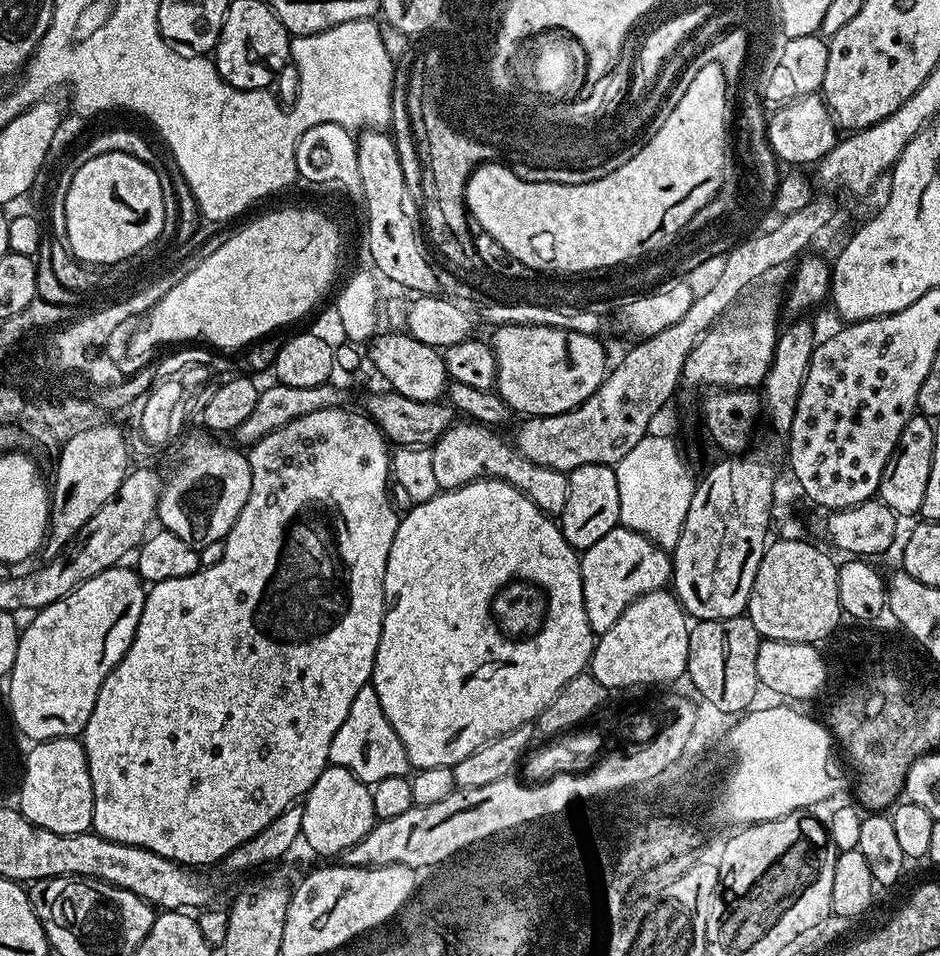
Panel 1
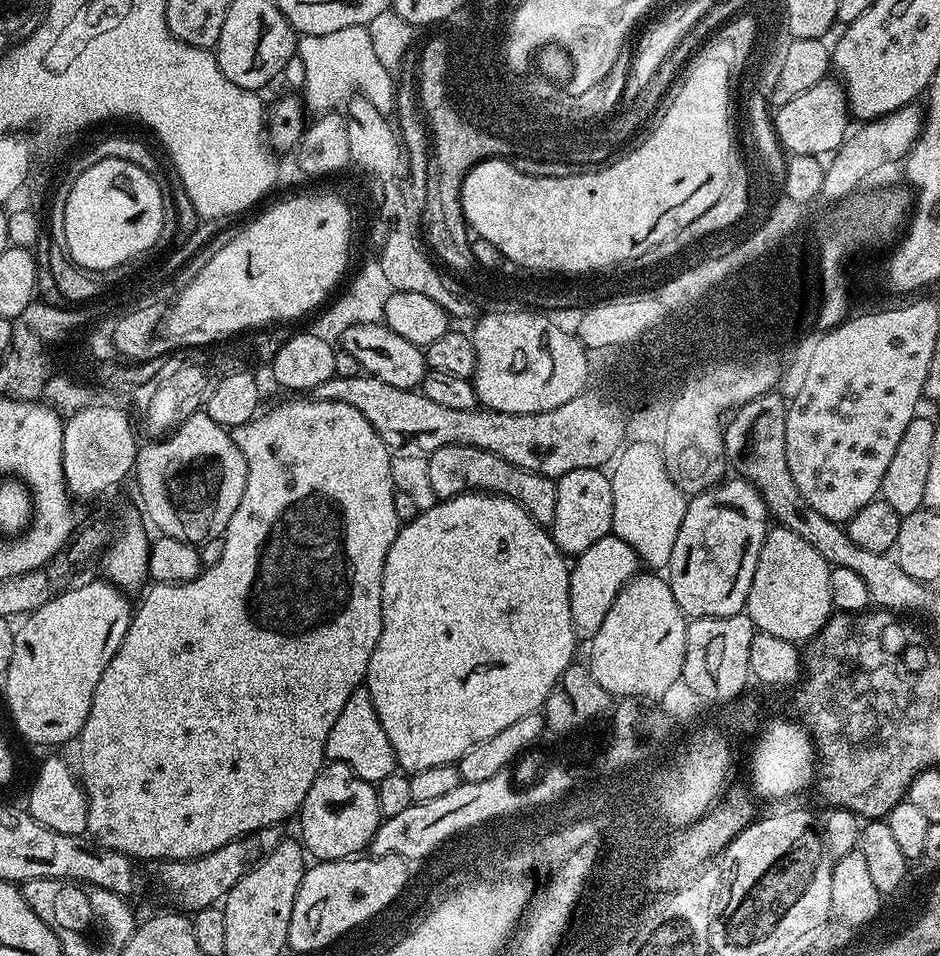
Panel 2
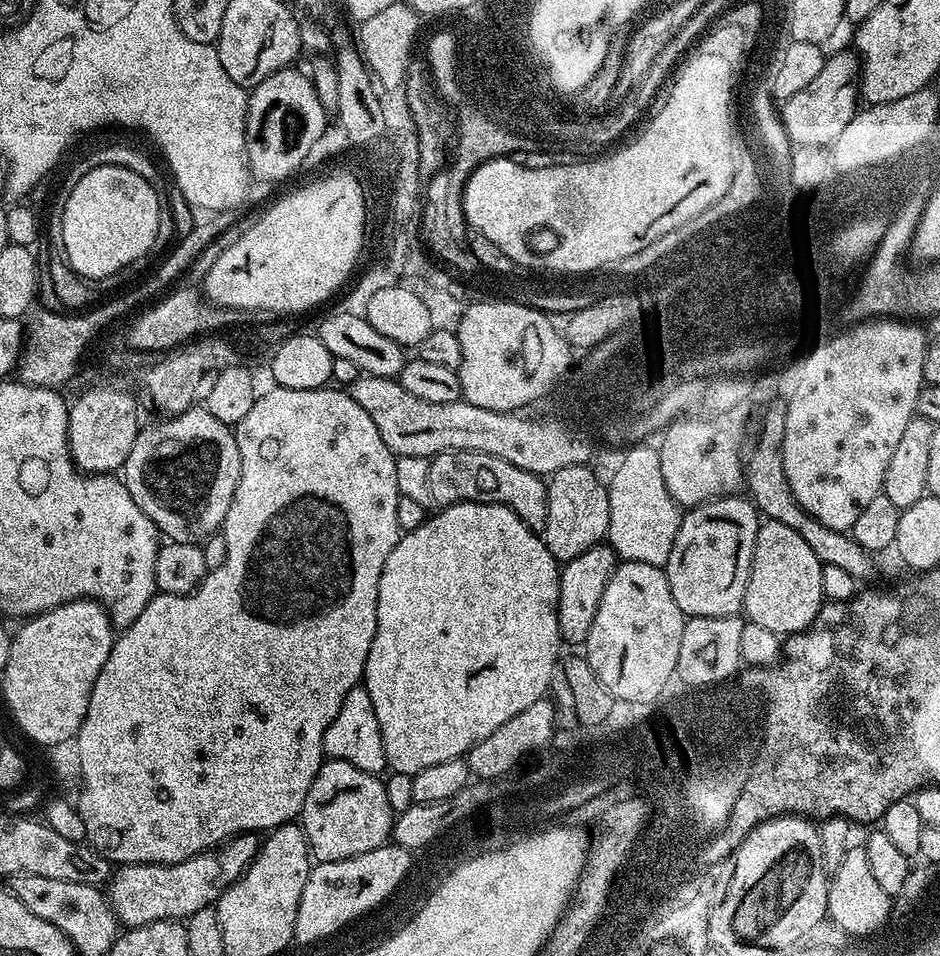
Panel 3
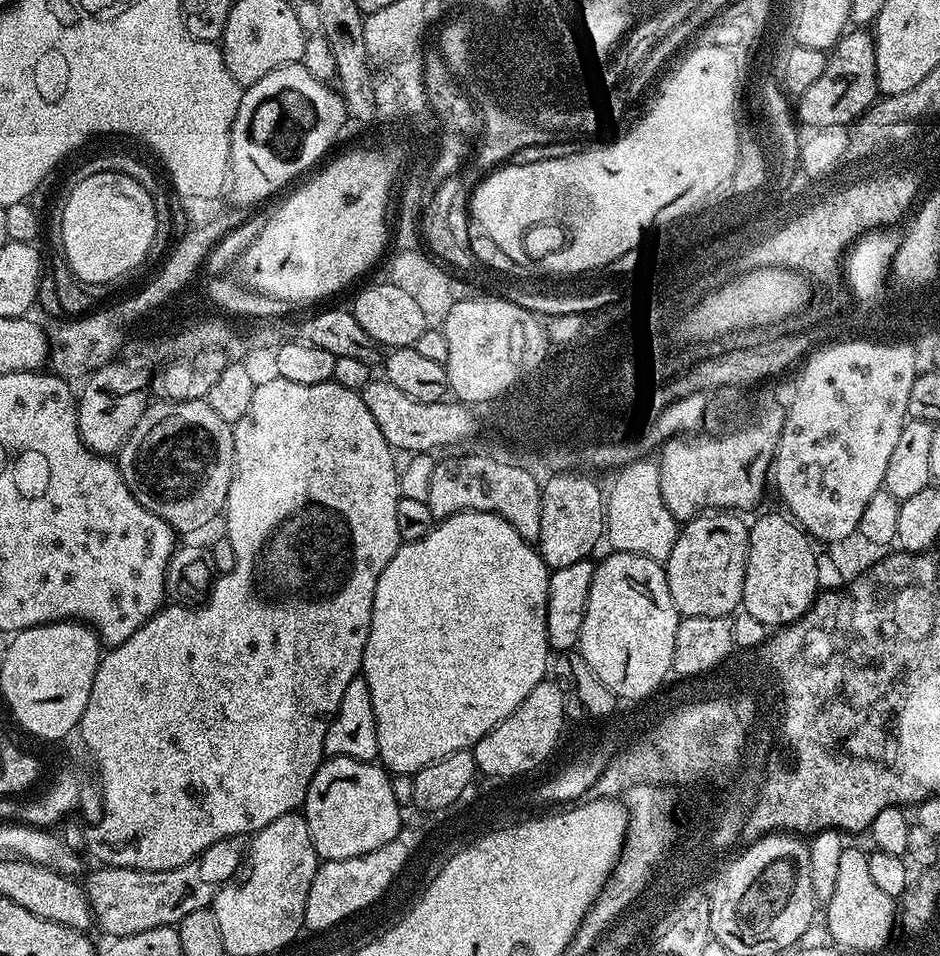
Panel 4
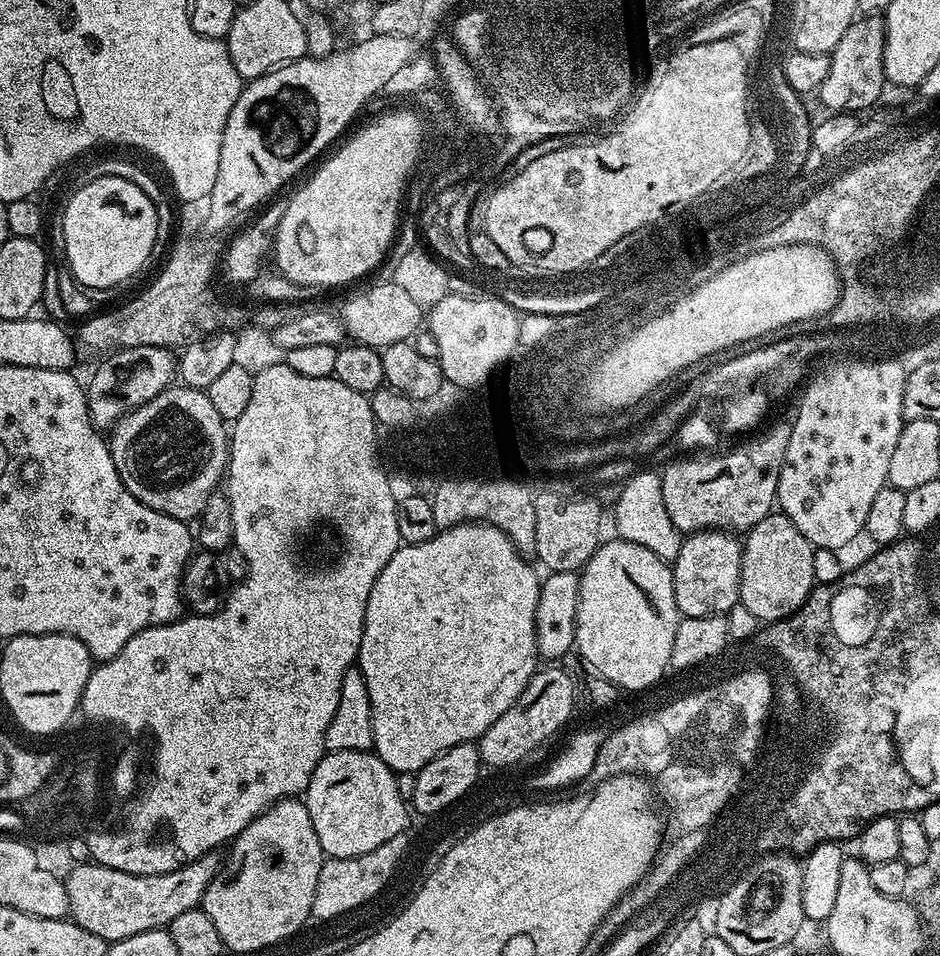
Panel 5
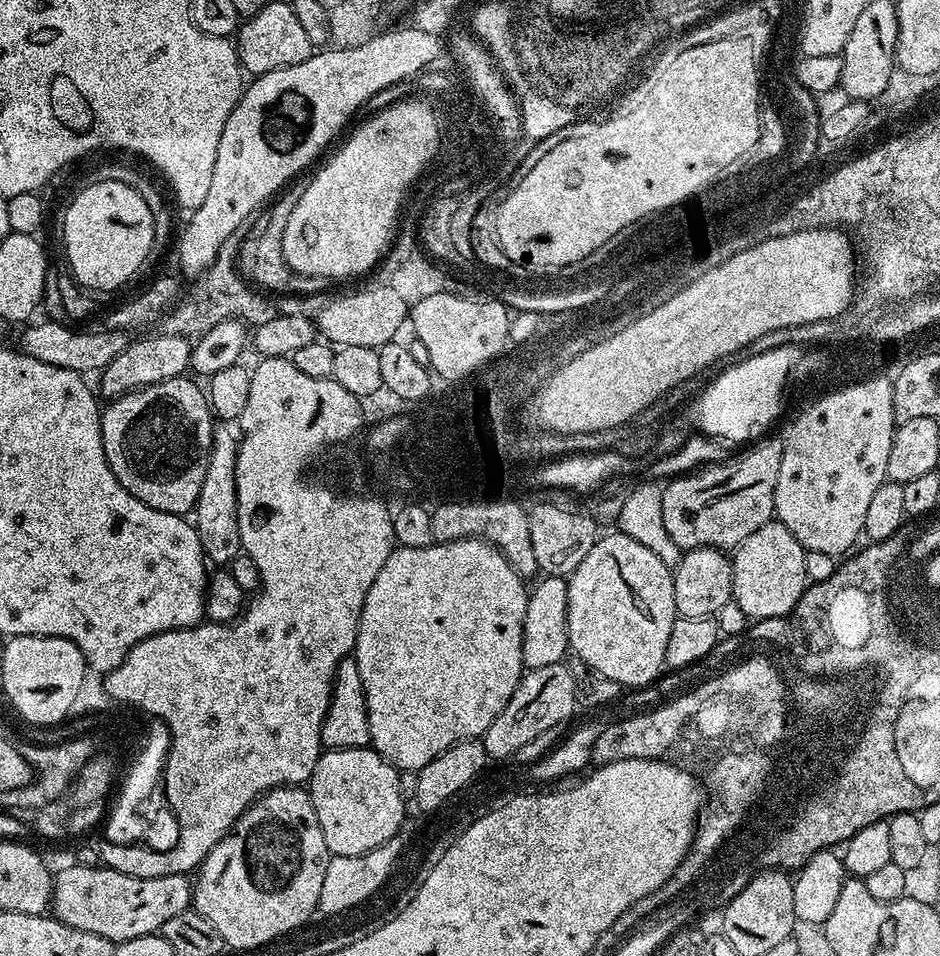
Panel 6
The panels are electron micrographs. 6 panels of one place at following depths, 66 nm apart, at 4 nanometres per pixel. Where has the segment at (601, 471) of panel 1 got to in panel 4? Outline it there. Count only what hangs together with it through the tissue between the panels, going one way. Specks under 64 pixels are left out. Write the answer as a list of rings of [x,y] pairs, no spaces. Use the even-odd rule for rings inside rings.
[[[579,471],[558,473],[550,482],[541,487],[542,526],[538,541],[538,551],[555,570],[562,566],[571,566],[574,562],[589,559],[599,540],[606,536],[606,496],[595,484],[593,477]]]

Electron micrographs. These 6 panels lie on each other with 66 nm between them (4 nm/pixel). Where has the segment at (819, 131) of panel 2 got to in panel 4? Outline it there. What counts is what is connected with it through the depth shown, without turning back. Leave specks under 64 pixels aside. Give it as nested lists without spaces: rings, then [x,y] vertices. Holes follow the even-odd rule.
[[[848,30],[828,52],[826,70],[810,90],[806,90],[794,104],[795,118],[805,129],[815,130],[832,126],[848,126],[859,121],[864,111],[878,100],[876,87],[876,41],[868,30]]]

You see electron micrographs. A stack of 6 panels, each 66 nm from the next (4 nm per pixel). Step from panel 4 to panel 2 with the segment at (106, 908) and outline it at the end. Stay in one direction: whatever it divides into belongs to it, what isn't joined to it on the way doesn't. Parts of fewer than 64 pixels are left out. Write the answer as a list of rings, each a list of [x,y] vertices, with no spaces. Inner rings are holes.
[[[280,826],[263,828],[248,836],[240,836],[237,840],[226,842],[226,846],[218,846],[218,850],[199,856],[196,860],[170,860],[161,863],[160,884],[164,887],[165,894],[177,904],[173,904],[177,909],[193,913],[199,908],[219,905],[243,876],[250,874],[250,870],[254,870],[254,866],[258,866],[258,862],[266,858],[270,850],[279,846],[286,836],[284,830]]]

